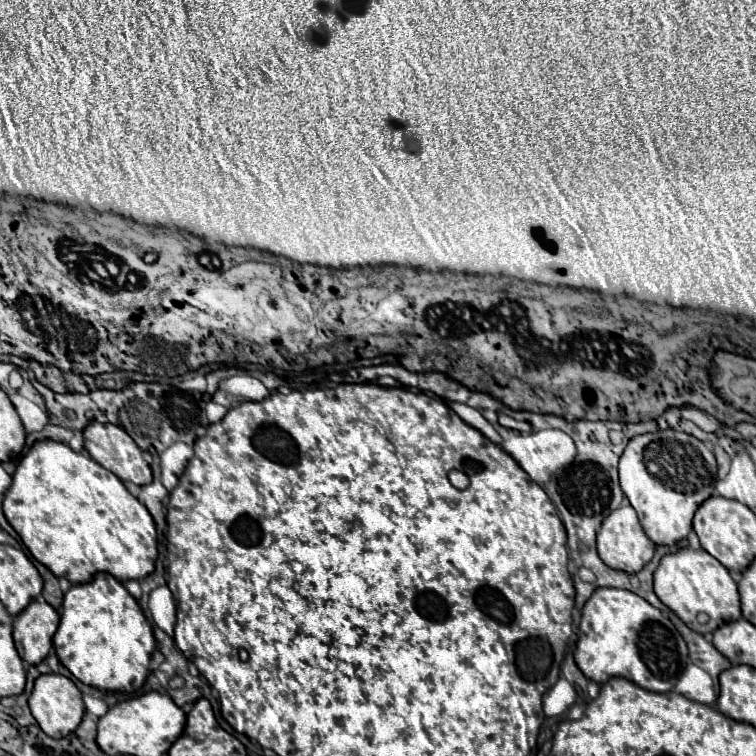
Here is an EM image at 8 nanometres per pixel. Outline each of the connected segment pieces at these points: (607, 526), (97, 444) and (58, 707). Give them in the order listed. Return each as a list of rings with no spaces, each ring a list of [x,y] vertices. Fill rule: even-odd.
[[[624,503],[618,509],[614,509],[604,521],[598,531],[598,555],[600,559],[612,567],[626,573],[638,573],[654,555],[654,543],[646,537],[646,533],[640,527],[640,521],[636,517],[636,511]]]
[[[90,421],[82,433],[84,433],[84,449],[102,467],[106,467],[108,471],[112,471],[122,481],[132,481],[136,485],[148,485],[148,483],[152,483],[152,469],[150,469],[150,465],[144,461],[140,447],[134,443],[134,439],[122,427],[112,425],[112,423]]]
[[[48,673],[48,675],[40,675],[34,683],[34,691],[28,699],[28,705],[30,705],[30,711],[34,715],[34,719],[38,721],[40,729],[54,737],[54,739],[60,739],[60,737],[66,737],[70,735],[82,721],[84,717],[84,701],[82,701],[82,693],[78,691],[78,687],[64,675],[56,675],[56,673]]]

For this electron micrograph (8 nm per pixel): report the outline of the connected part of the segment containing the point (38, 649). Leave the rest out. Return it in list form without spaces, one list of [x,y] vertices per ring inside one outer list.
[[[42,597],[32,599],[28,607],[14,617],[14,643],[28,665],[36,665],[48,655],[58,621],[56,609]]]

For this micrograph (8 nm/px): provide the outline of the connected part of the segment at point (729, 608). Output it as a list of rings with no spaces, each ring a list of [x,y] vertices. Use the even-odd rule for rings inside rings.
[[[682,547],[676,553],[668,553],[660,559],[658,569],[654,571],[654,593],[658,599],[670,607],[690,629],[698,633],[708,633],[714,631],[718,625],[736,621],[742,617],[740,611],[740,599],[738,599],[738,587],[734,579],[730,577],[728,569],[708,555],[704,549],[692,549],[692,547]],[[698,613],[706,613],[710,621],[706,625],[700,625],[696,621]]]

